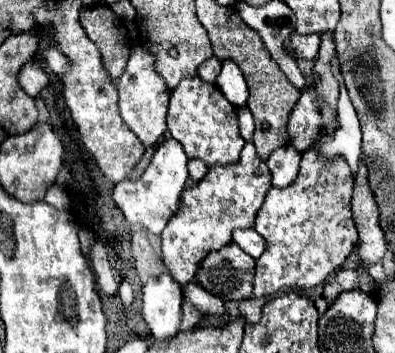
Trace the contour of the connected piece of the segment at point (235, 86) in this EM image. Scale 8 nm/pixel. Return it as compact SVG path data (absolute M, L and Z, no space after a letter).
M226 60L222 64L222 72L216 80L216 86L222 90L222 94L228 98L230 104L234 106L246 106L246 100L248 100L248 86L246 86L246 80L240 72L238 66L234 66L234 62Z

